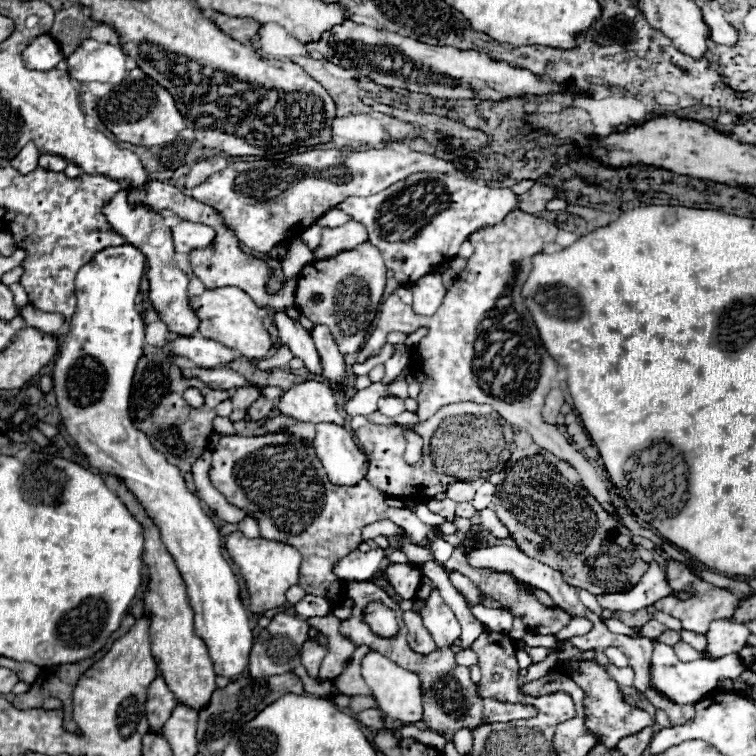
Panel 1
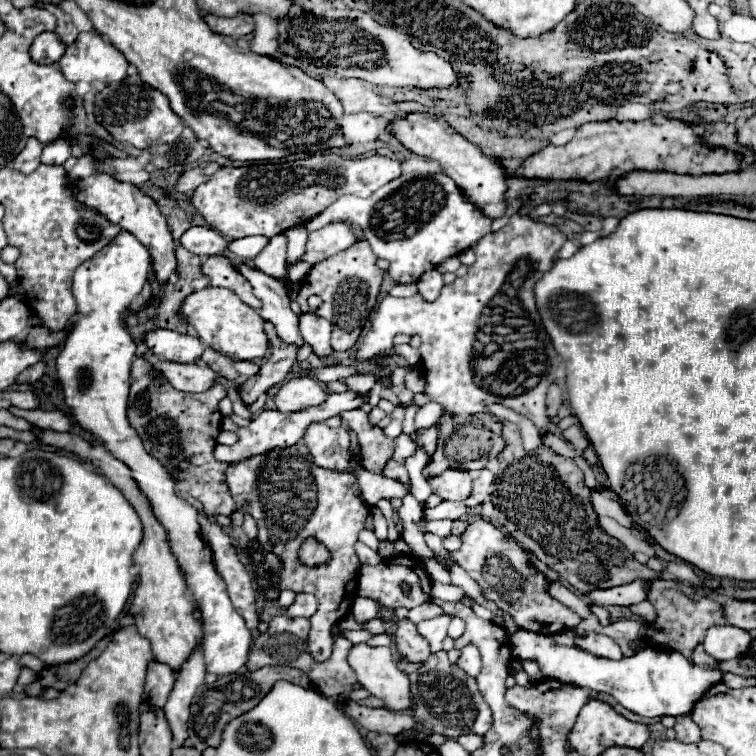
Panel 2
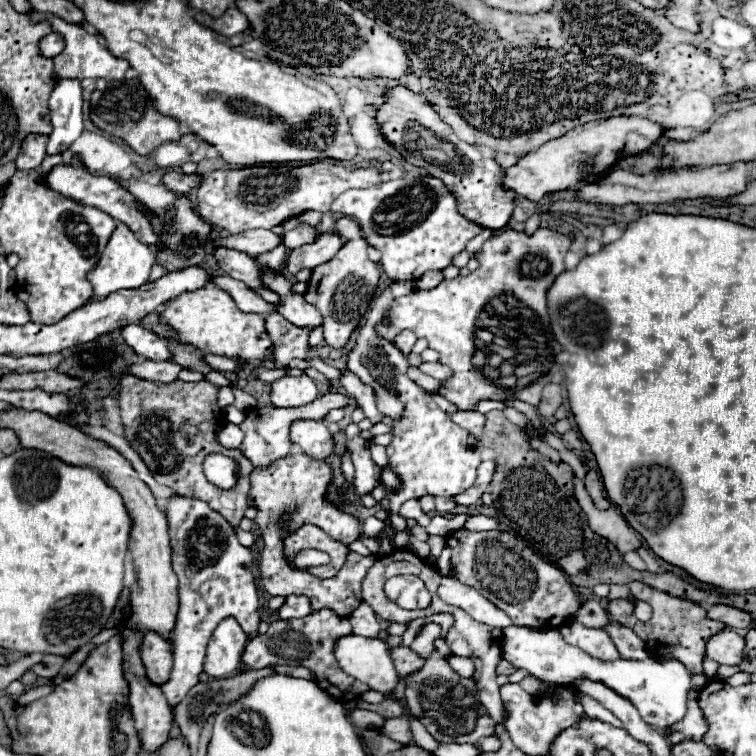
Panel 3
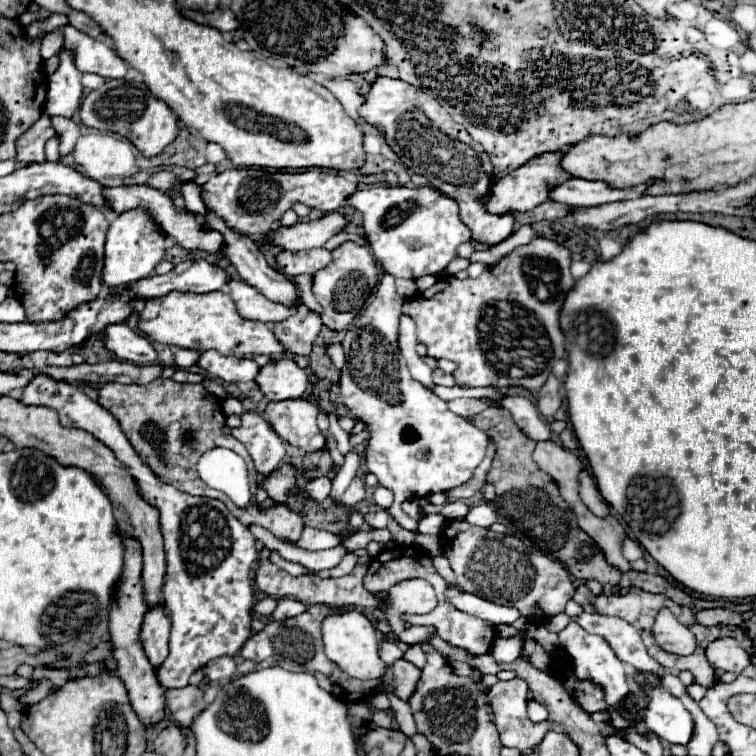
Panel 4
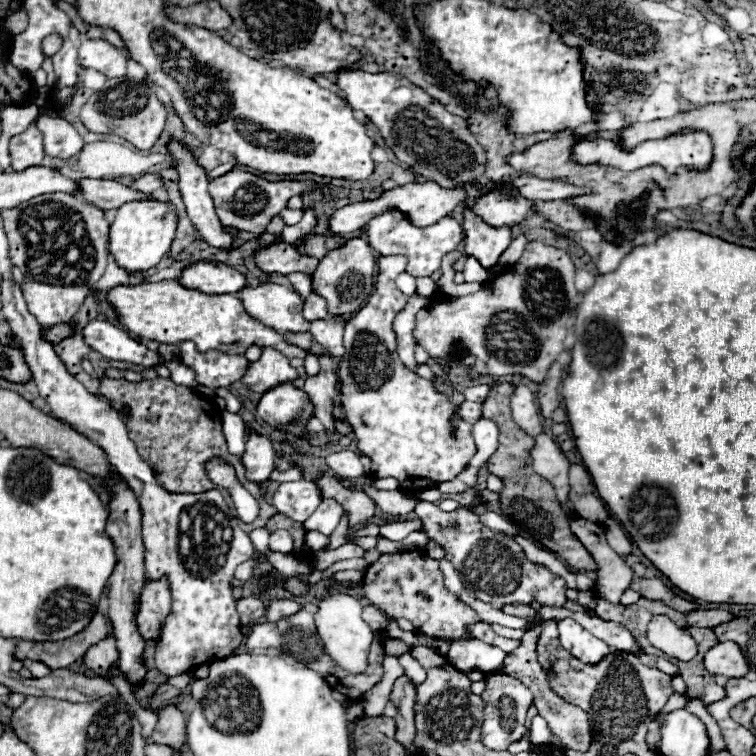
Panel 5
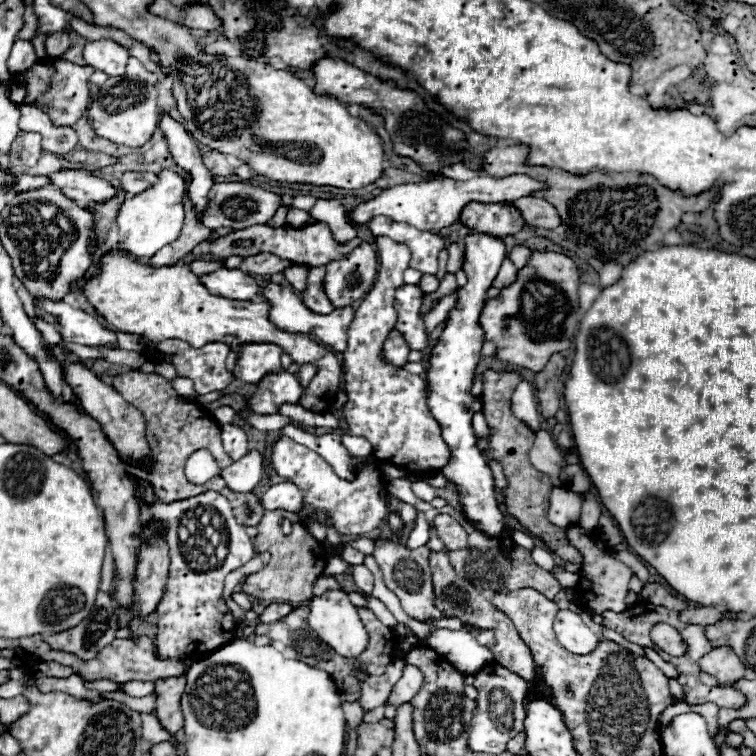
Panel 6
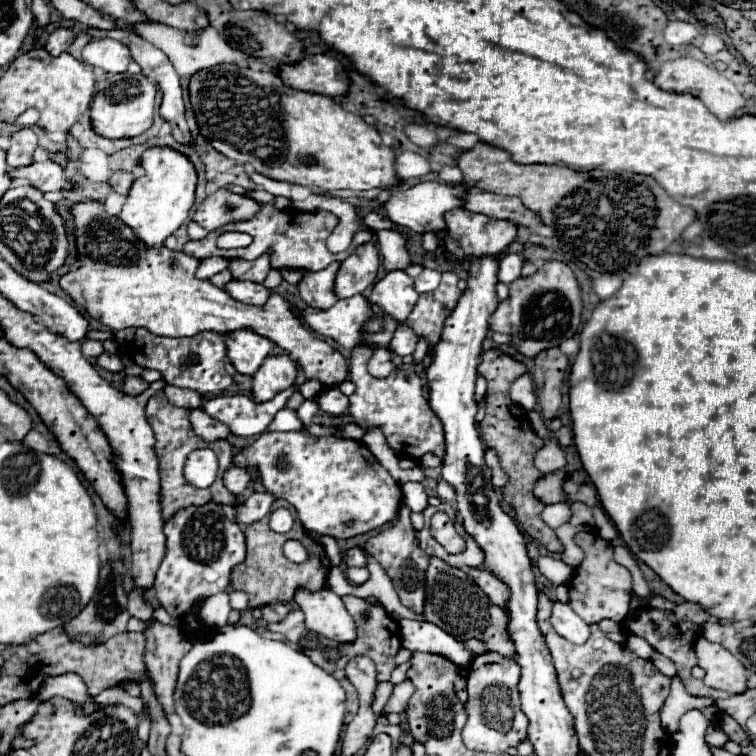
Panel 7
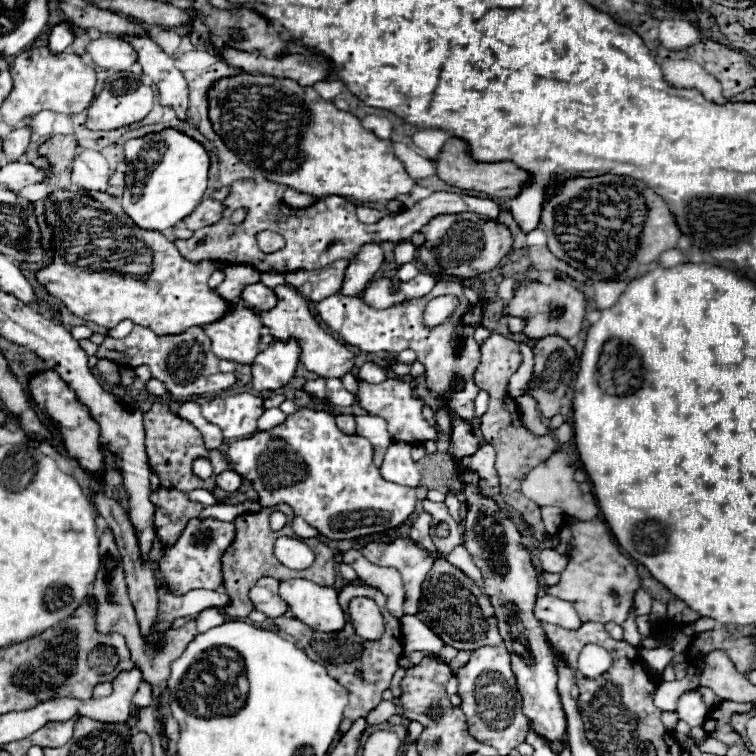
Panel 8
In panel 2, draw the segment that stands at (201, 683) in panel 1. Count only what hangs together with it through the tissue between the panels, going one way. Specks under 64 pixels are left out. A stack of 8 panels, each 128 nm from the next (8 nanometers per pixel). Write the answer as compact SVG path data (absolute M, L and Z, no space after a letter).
M38 426L32 428L32 432L36 436L36 442L46 444L46 446L54 446L58 450L72 452L84 460L90 460L94 466L102 468L104 476L124 494L124 498L128 498L128 502L132 504L132 508L140 516L142 542L132 554L132 564L138 566L138 582L134 588L134 598L132 598L128 616L134 618L138 632L150 640L154 658L172 666L174 670L178 670L180 664L186 660L186 656L196 646L196 638L202 638L202 626L194 618L194 602L192 602L192 598L186 596L188 586L186 586L184 576L178 568L178 562L172 556L172 550L168 546L168 534L166 534L164 526L156 520L152 506L150 506L150 500L142 494L136 480L132 478L132 470L124 462L114 458L112 452L108 452L104 446L96 446L92 442L86 442L80 436L74 436L70 432L54 432L54 430L38 428Z

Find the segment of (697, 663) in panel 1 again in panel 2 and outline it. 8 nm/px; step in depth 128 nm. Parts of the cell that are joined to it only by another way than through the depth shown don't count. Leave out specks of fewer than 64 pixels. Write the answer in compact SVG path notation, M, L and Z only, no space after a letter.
M518 630L508 634L510 650L514 658L536 660L542 678L556 678L560 682L576 682L576 686L586 686L596 692L610 694L630 712L644 718L662 718L662 716L682 716L692 712L694 704L704 696L704 692L722 680L718 666L704 670L698 664L690 664L682 654L668 654L658 650L644 650L636 656L622 660L596 658L586 650L574 646L554 644L552 634L538 634L530 630Z

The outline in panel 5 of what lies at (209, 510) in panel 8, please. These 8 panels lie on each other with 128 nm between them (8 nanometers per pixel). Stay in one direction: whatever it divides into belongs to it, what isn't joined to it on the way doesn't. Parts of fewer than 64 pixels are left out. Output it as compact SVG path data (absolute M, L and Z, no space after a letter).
M298 480L298 482L282 482L276 488L270 504L280 514L296 522L304 522L318 508L320 502L322 502L320 492L312 480Z

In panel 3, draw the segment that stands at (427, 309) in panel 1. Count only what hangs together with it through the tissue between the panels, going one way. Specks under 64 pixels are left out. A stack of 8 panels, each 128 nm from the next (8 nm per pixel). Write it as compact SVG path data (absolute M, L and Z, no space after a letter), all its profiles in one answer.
M428 272L428 274L422 274L418 280L416 280L416 288L420 290L428 290L428 288L434 288L442 282L442 272Z

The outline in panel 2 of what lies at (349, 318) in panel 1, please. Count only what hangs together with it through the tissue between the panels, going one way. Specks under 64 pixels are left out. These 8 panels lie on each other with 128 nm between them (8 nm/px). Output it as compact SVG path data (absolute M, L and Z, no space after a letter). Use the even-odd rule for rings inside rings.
M366 240L352 244L350 248L338 252L336 256L324 260L324 262L318 262L306 274L306 282L302 280L302 286L300 286L298 304L306 312L308 310L308 298L320 296L322 304L314 312L332 324L332 350L346 352L356 344L356 340L362 332L360 328L364 328L366 318L372 314L372 310L376 306L382 276L384 276L384 270L380 270L376 266L376 256L370 250L370 244ZM348 278L358 278L362 282L344 282Z

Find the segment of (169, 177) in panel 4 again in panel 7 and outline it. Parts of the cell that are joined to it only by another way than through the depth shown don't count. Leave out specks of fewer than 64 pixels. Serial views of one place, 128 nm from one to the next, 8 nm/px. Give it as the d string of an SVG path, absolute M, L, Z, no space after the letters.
M120 170L120 172L116 172L112 178L110 178L110 186L112 186L112 190L114 192L118 192L118 194L128 194L128 190L130 190L130 186L132 186L132 182L134 182L134 174L130 174L130 172L126 172L126 170Z

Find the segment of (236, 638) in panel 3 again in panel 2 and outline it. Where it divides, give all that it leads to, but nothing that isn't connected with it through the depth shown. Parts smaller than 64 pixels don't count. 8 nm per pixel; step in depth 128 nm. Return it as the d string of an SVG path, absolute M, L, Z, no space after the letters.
M122 230L102 252L98 252L96 256L92 256L88 262L84 262L80 268L76 268L74 272L74 298L78 302L78 318L72 332L68 334L60 356L56 358L56 370L58 370L58 378L64 386L64 396L66 396L66 404L72 406L72 416L74 420L88 430L90 434L94 434L96 438L100 438L108 450L112 450L112 454L116 454L116 458L120 458L126 466L132 466L132 476L136 478L136 482L140 482L140 490L144 490L144 494L148 494L148 500L152 502L152 510L156 512L156 518L160 518L162 526L168 532L168 540L170 540L170 548L180 564L180 568L184 570L186 582L192 590L194 600L200 604L200 612L204 618L204 660L206 660L206 670L210 674L232 674L238 672L248 658L250 646L252 646L252 632L246 626L244 618L234 610L234 606L230 604L230 598L226 594L226 584L222 582L222 578L218 576L218 572L214 570L214 566L210 564L210 550L204 548L202 540L198 538L198 522L196 522L196 508L190 506L188 502L184 502L180 496L176 496L174 492L174 478L170 474L164 472L164 468L160 466L160 462L156 458L152 458L144 446L140 436L136 434L136 430L132 430L132 426L128 424L126 418L126 408L128 408L128 388L130 388L130 368L132 368L132 360L134 360L134 352L136 352L136 344L130 338L130 332L124 324L124 312L128 310L128 306L132 304L132 300L140 294L148 272L150 272L150 254L148 250L126 230Z

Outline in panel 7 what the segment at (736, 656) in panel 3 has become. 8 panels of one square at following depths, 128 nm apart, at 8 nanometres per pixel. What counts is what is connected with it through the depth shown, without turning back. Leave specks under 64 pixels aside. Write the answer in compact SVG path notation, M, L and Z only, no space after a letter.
M698 638L694 644L698 666L704 668L704 684L728 694L746 692L748 672L746 668L720 644L712 644L706 638Z

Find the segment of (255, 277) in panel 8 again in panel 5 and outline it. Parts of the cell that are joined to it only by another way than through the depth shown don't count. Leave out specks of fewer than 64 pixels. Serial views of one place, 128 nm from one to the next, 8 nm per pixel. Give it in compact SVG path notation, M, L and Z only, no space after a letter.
M276 244L268 250L256 254L256 266L262 272L276 272L276 274L290 274L290 272L306 272L314 274L316 266L320 264L318 258L304 258L296 254L292 244Z

